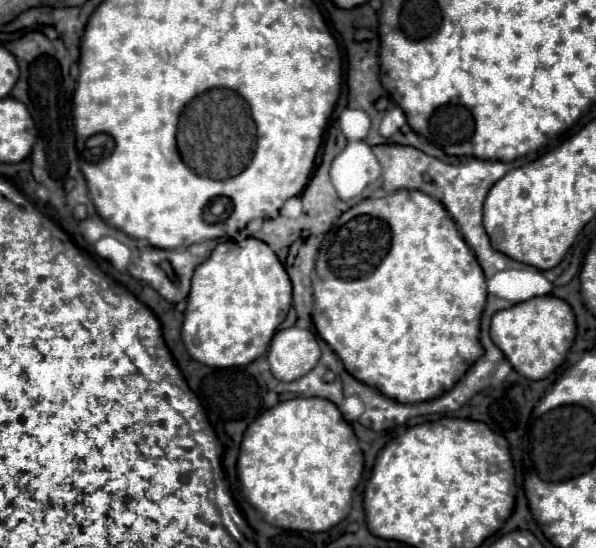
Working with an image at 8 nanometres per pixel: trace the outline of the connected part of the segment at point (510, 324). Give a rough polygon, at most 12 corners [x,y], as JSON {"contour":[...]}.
{"contour":[[549,294],[496,312],[490,336],[518,374],[542,380],[576,336]]}

